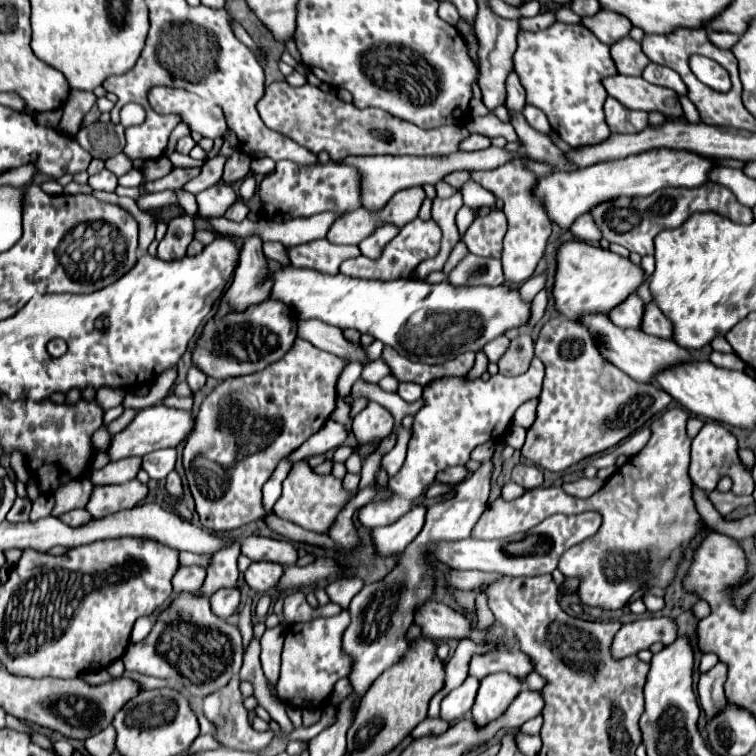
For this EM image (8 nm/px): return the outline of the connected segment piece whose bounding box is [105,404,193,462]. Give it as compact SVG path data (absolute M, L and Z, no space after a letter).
M157 404L157 406L151 406L151 408L139 410L137 416L131 420L131 424L127 428L123 428L119 434L111 436L111 442L109 442L105 452L109 454L111 462L117 462L117 460L123 460L123 458L129 458L129 456L145 456L145 454L159 450L159 448L177 446L179 442L183 442L189 436L191 430L193 430L191 412L173 410L173 408L163 406L163 404Z

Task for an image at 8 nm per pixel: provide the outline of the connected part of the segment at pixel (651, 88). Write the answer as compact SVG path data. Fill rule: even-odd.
M613 74L603 80L603 86L609 96L617 98L627 108L635 110L659 110L667 118L679 118L683 116L681 104L677 100L677 92L649 84L641 76L625 76L625 74Z

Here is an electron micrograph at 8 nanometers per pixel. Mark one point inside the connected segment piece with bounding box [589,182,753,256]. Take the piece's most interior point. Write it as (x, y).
(620, 221)

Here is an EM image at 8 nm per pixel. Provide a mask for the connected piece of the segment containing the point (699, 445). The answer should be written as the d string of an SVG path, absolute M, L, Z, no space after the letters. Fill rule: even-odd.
M707 422L699 434L693 438L693 446L691 446L691 466L689 466L689 476L693 480L695 486L701 486L705 492L715 490L719 478L728 476L732 480L732 492L735 495L752 495L753 494L753 478L749 476L749 472L745 470L739 454L739 444L737 438L723 428L721 424L713 424Z

